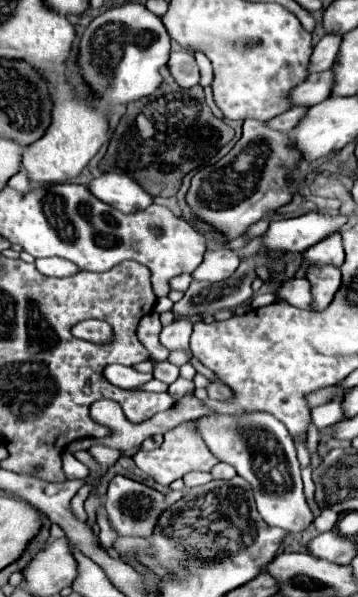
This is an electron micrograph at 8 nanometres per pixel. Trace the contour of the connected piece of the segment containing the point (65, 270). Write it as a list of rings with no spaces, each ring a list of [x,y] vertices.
[[[39,258],[39,260],[35,260],[35,266],[41,274],[57,276],[57,278],[73,276],[79,272],[79,268],[73,266],[73,262],[69,262],[65,258]]]

